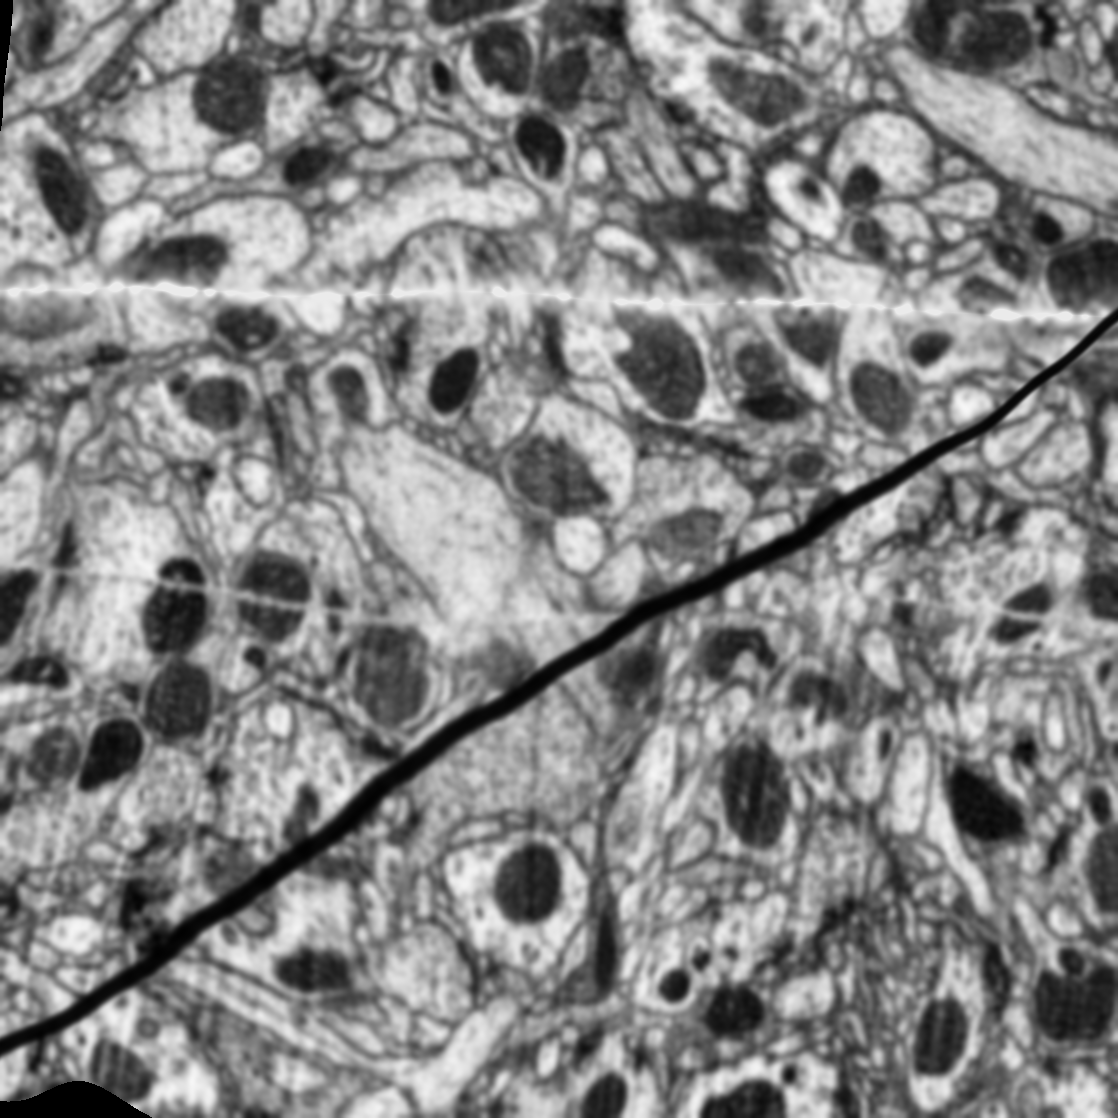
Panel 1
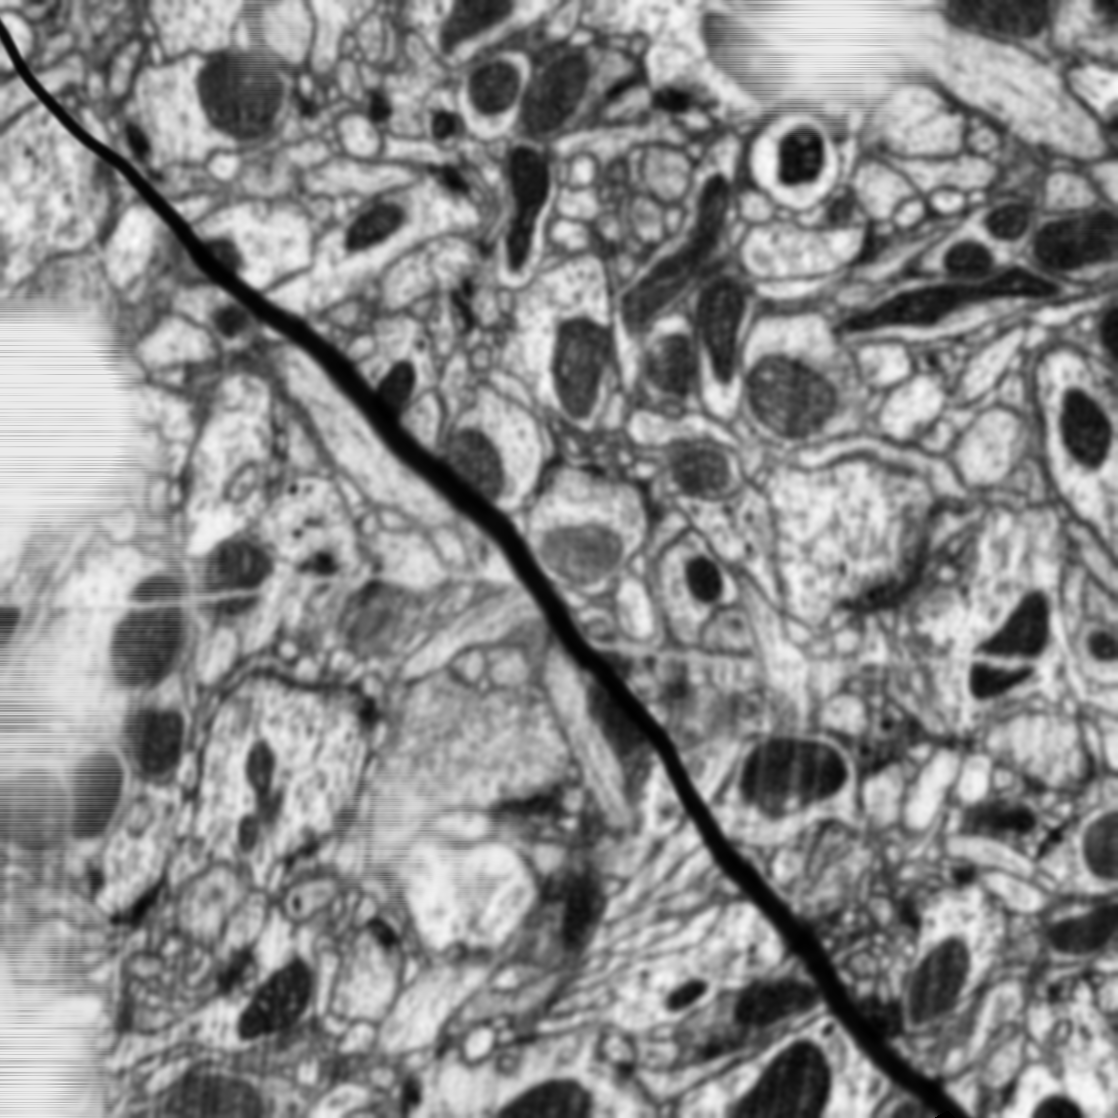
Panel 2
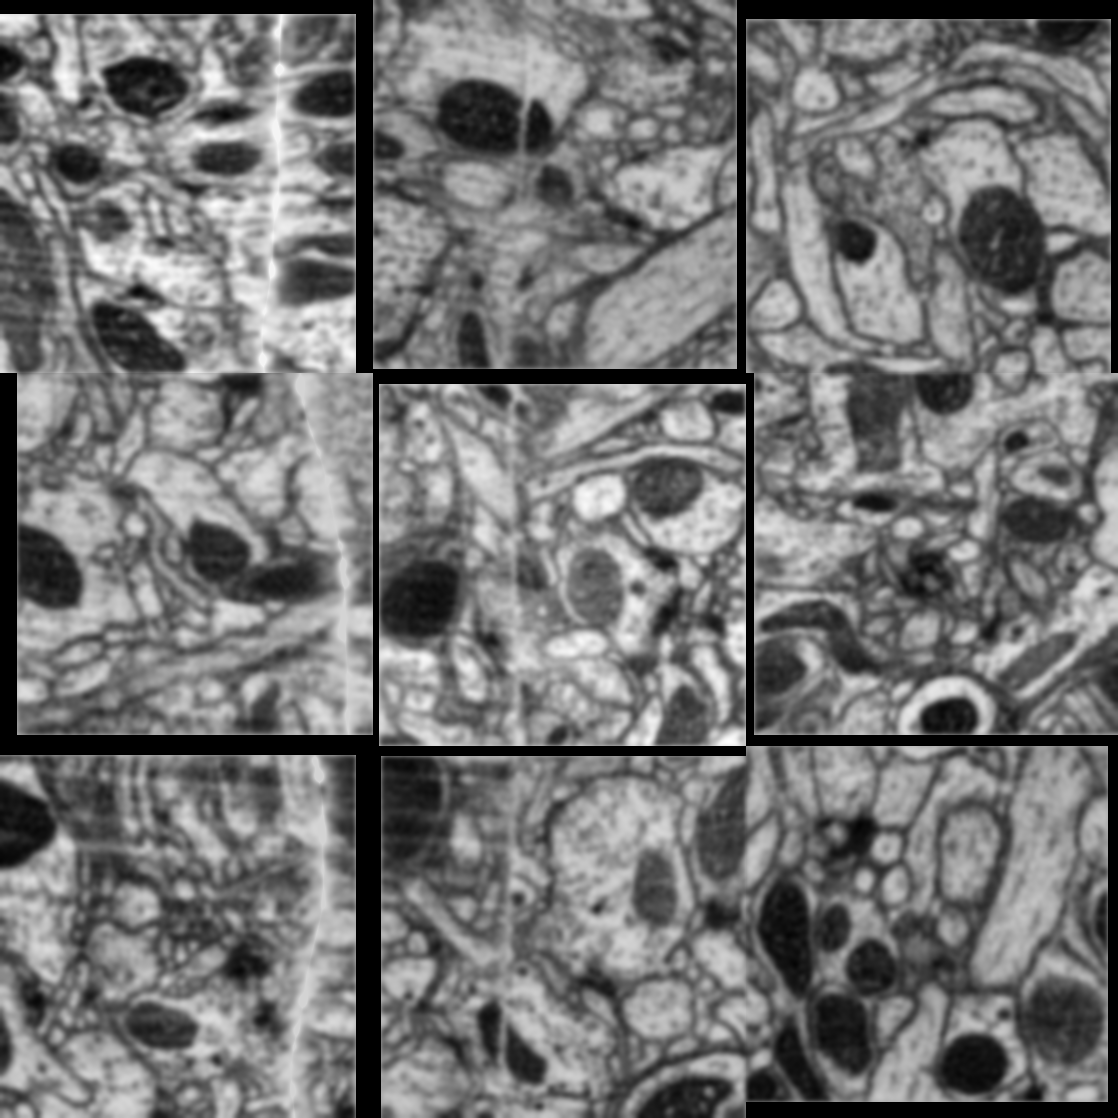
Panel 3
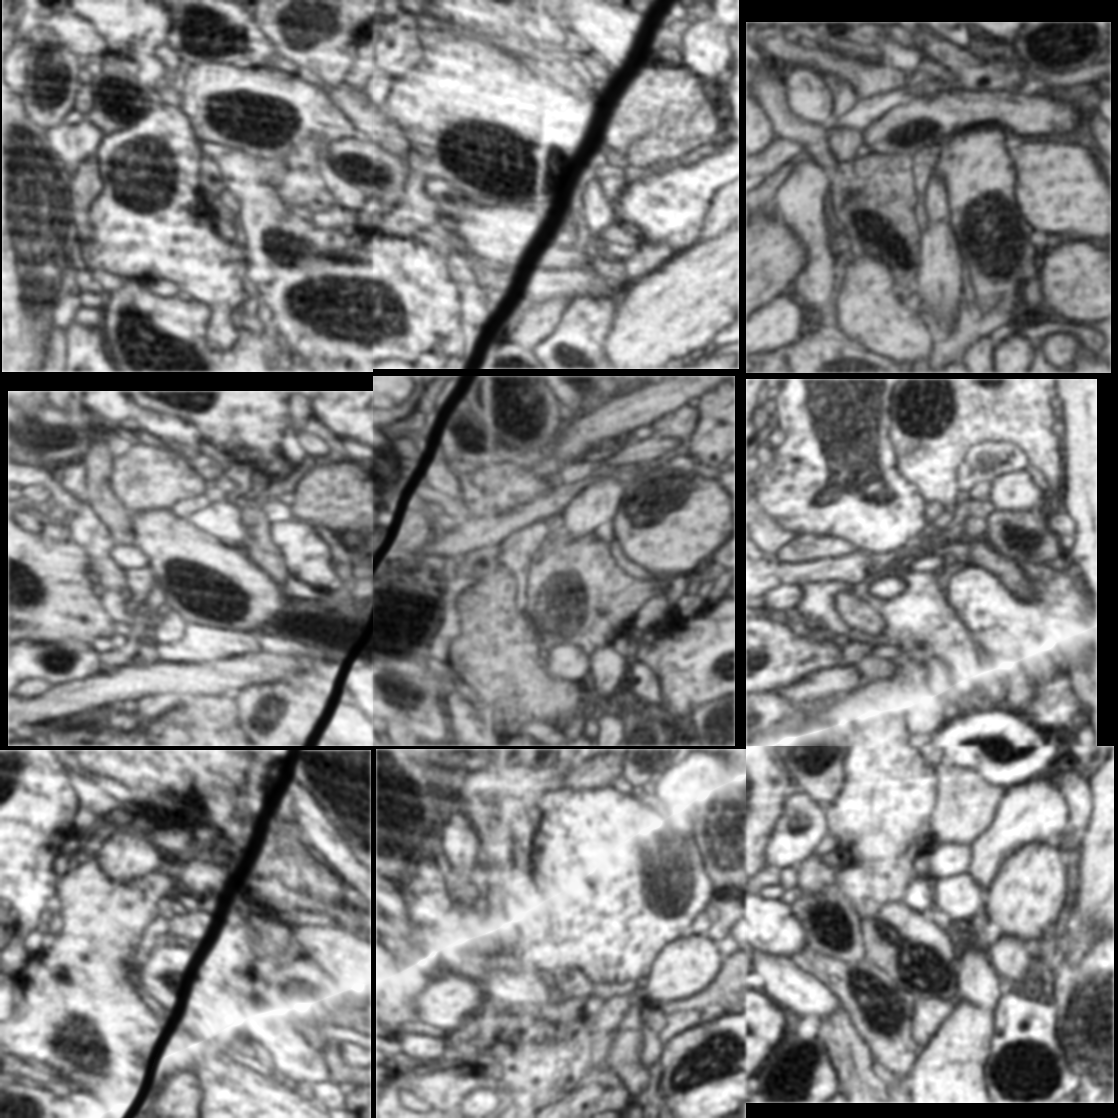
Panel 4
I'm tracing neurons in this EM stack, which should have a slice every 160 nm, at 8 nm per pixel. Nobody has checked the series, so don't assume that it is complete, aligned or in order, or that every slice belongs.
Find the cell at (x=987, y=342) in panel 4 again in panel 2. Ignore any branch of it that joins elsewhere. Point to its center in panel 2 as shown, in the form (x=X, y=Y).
(x=422, y=150)

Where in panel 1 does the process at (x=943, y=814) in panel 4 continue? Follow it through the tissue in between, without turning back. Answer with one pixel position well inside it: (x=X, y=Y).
(x=898, y=219)

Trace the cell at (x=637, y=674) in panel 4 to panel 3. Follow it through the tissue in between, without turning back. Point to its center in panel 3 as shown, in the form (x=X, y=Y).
(x=705, y=659)

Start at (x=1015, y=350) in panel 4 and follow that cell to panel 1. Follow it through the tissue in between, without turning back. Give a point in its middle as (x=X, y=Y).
(x=373, y=120)

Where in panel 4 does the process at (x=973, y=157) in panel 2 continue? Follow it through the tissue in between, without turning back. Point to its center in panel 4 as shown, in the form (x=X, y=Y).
(x=1032, y=812)

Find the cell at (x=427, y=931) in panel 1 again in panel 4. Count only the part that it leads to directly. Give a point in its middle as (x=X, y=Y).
(x=148, y=479)

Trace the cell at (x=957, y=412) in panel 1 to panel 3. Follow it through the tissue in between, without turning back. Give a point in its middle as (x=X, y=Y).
(x=747, y=869)

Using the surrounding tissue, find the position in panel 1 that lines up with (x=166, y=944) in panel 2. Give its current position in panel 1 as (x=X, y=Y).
(x=174, y=898)

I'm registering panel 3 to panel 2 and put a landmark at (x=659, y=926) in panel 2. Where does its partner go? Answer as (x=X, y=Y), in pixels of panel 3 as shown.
(x=223, y=651)

